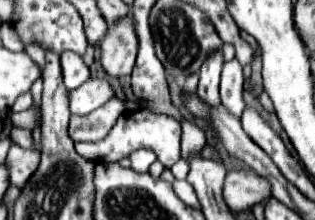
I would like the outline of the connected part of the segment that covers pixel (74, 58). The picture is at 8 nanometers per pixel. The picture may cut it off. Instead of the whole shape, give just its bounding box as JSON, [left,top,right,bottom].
[62,51,90,91]

